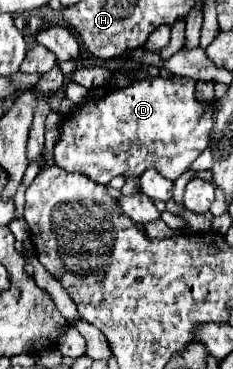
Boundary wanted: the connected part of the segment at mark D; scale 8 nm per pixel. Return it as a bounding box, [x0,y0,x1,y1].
[54,76,212,184]

